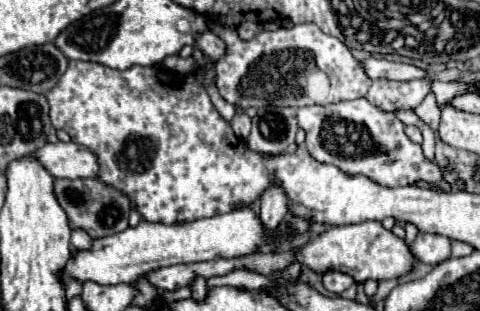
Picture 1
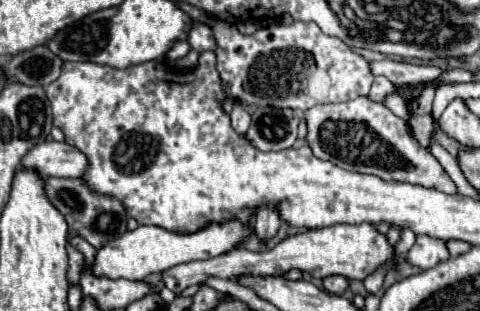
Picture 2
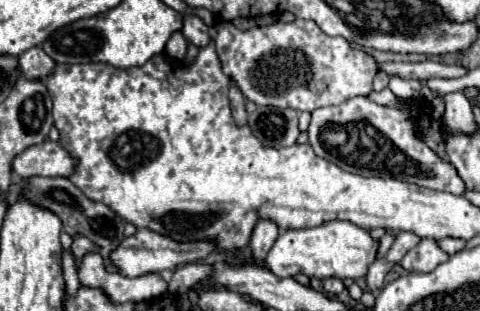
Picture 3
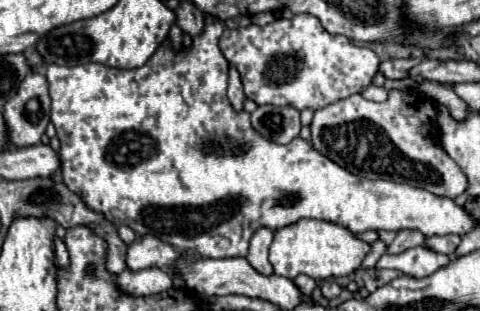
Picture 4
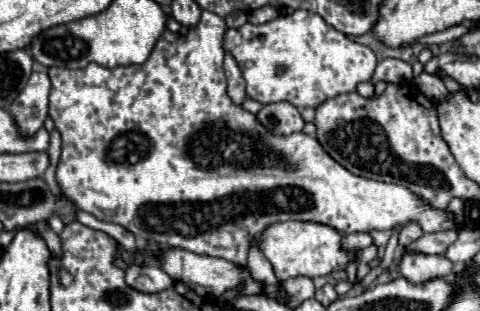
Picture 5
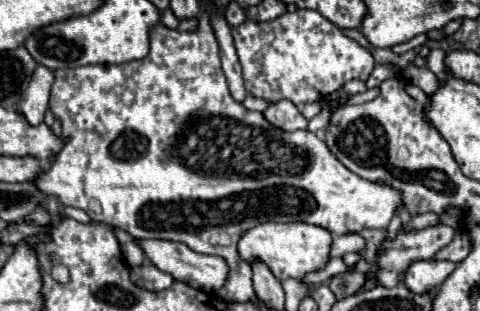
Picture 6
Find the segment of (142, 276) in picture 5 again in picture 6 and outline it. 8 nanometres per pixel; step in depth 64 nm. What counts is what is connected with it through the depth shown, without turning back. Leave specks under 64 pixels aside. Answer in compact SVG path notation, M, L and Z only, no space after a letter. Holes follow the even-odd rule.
M134 266L130 268L130 280L140 286L140 288L146 288L146 290L164 290L164 288L170 288L174 278L162 270L158 270L156 266Z

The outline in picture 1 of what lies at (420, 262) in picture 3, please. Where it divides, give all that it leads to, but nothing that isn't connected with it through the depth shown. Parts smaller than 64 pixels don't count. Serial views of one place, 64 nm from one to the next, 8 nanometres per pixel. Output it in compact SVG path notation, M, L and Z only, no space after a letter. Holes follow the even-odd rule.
M418 232L416 240L412 242L412 252L424 264L440 264L442 260L450 258L450 244L452 242L446 236Z

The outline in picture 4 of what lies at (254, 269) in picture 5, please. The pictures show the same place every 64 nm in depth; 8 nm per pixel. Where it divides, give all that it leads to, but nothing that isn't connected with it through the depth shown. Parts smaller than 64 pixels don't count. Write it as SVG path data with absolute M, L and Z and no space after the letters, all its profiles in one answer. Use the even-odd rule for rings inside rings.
M258 228L250 240L250 250L246 260L260 272L260 274L272 274L272 266L268 262L268 248L272 244L272 228Z

